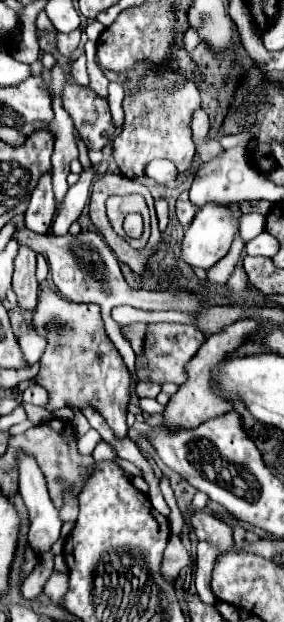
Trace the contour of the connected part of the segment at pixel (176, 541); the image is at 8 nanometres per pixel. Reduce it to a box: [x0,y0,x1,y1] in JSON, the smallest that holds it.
[161,535,195,581]

